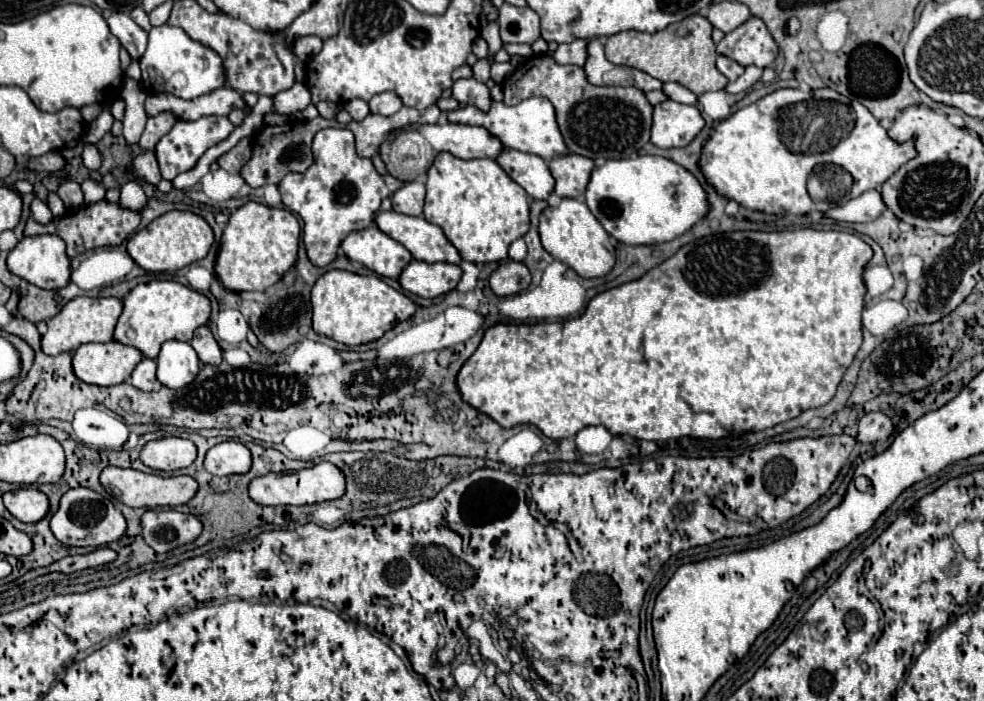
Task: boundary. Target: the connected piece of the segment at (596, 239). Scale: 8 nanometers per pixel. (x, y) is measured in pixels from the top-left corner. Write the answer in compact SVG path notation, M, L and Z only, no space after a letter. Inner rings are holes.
M563 198L557 208L545 208L539 218L539 234L543 248L553 258L573 268L581 278L607 276L615 266L615 246L585 202L579 202L575 198Z

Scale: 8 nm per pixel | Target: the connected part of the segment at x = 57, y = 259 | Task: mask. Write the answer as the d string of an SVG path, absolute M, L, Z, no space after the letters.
M33 236L23 238L7 258L7 266L13 274L27 280L29 284L35 284L45 290L61 290L71 282L71 260L65 252L65 242L59 236Z

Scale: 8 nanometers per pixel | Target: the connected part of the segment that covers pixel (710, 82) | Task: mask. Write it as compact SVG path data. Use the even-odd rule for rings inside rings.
M693 14L681 22L667 26L661 32L619 32L607 38L605 56L609 62L617 66L631 66L647 72L661 82L679 82L695 94L703 94L709 90L723 90L727 86L727 78L715 68L715 42L711 38L713 24L699 14Z

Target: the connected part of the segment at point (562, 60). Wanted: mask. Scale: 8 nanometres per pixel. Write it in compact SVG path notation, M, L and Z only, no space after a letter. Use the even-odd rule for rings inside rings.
M575 40L571 44L561 44L555 52L553 58L559 64L575 64L575 66L585 66L589 54L587 54L587 40Z

